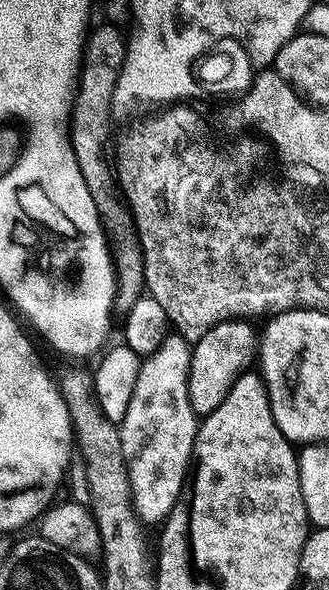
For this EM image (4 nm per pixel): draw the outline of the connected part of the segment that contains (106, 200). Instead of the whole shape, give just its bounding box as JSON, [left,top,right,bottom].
[70,22,127,222]

